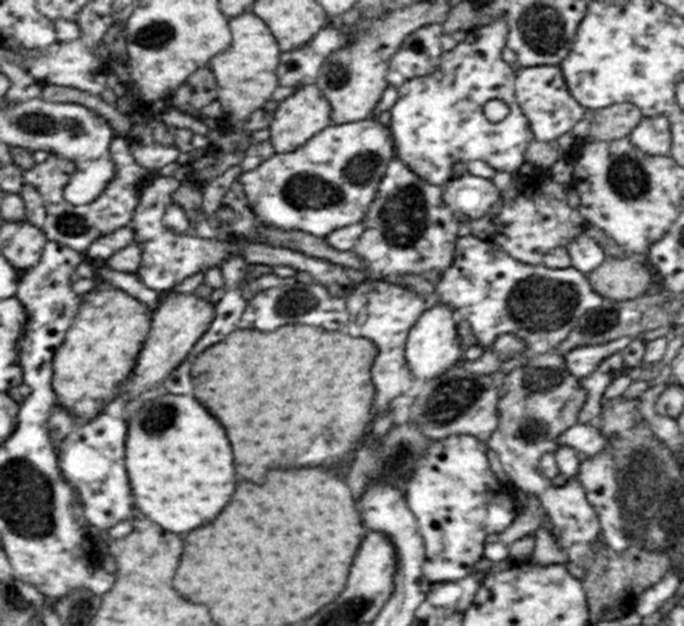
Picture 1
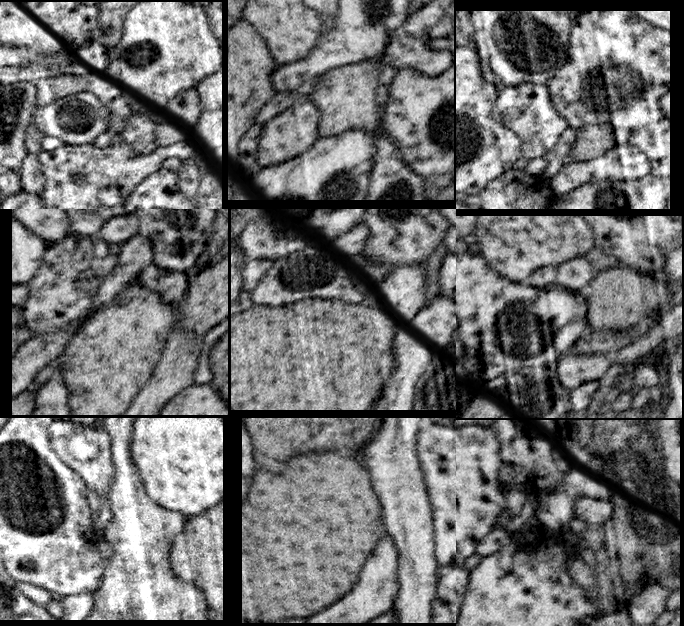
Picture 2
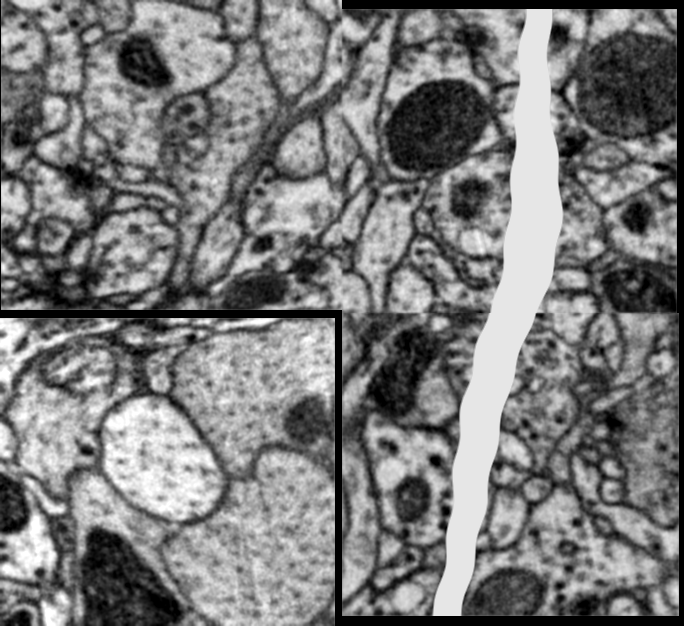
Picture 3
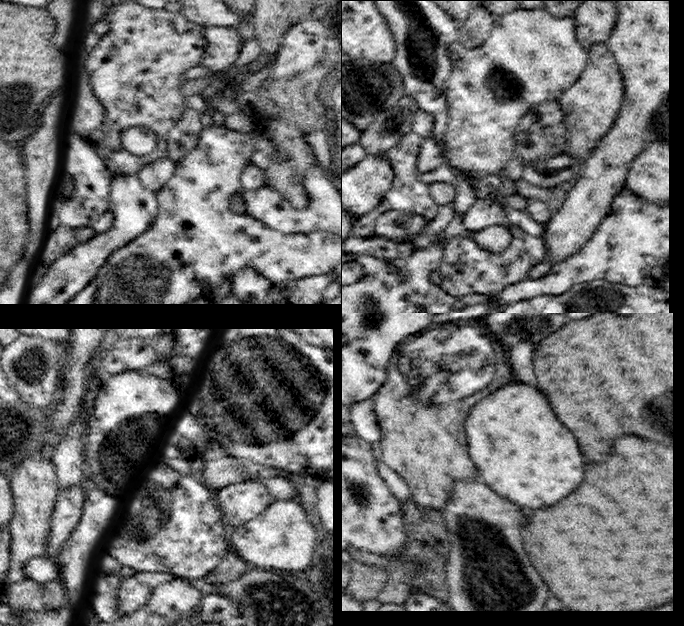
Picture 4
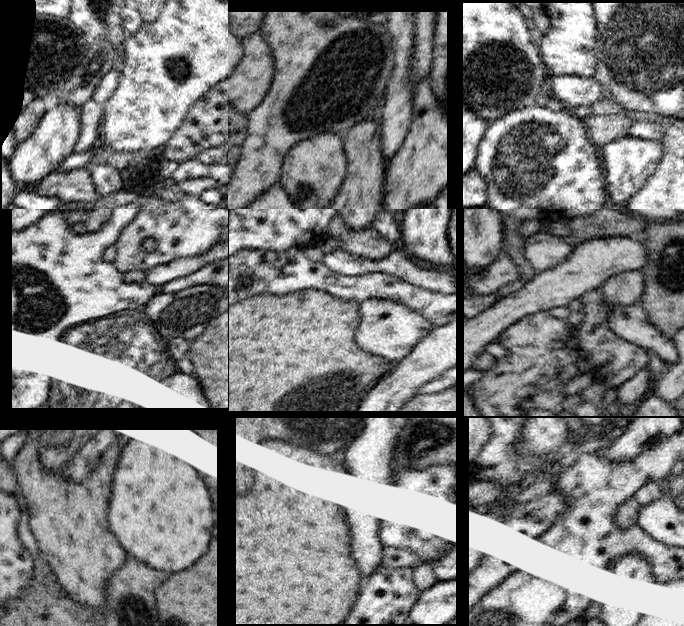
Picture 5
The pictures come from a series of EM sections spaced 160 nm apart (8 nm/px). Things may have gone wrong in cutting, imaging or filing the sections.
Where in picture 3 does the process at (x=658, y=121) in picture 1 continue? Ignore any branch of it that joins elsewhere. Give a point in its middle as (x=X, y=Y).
(x=608, y=188)

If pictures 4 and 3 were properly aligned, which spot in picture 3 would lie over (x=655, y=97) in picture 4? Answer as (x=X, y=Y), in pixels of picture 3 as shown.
(x=296, y=94)

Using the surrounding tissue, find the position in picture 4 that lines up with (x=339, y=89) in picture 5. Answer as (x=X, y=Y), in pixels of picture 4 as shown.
(x=6, y=447)

